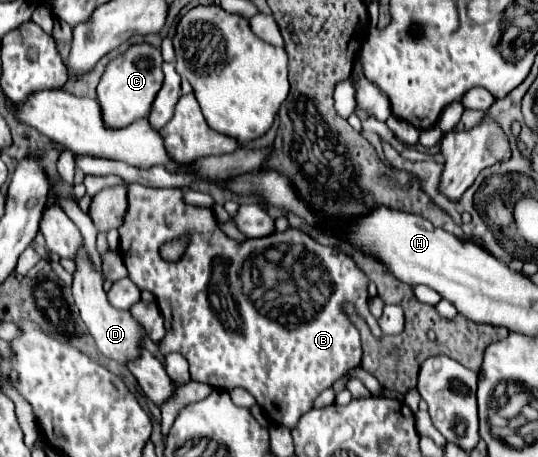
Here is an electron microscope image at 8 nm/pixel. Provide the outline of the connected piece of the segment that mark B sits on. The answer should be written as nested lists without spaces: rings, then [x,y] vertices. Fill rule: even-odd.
[[[133,182],[127,184],[127,204],[129,208],[119,228],[121,258],[129,270],[129,278],[139,288],[155,294],[157,306],[167,320],[167,336],[159,344],[159,350],[163,354],[183,354],[189,362],[191,380],[209,384],[215,390],[247,390],[271,422],[293,428],[301,414],[311,408],[313,398],[361,364],[359,332],[341,310],[343,302],[355,304],[369,328],[381,332],[367,308],[369,280],[365,274],[345,254],[315,244],[307,234],[289,228],[269,238],[237,242],[223,234],[211,208],[187,204],[179,188],[147,188]],[[181,236],[189,240],[183,258],[177,262],[163,260],[159,248]]]

